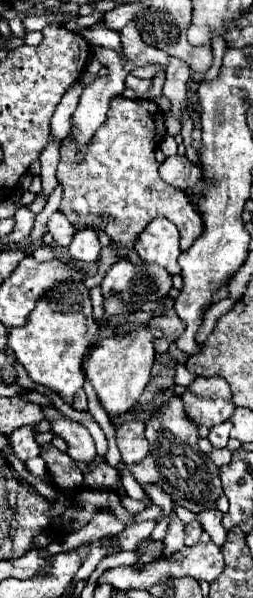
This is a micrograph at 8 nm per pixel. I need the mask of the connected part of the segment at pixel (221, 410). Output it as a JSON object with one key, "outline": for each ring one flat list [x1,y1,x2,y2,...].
{"outline":[[196,378,182,394,182,402,188,420,206,428,226,422,236,408,230,386,222,378]]}

